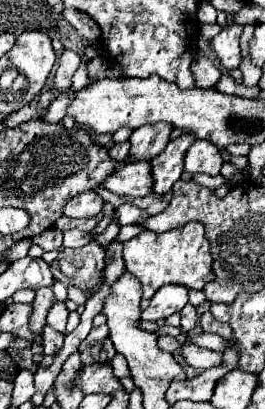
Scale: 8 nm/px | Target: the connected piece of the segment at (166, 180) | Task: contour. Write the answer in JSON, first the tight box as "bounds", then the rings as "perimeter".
{"bounds":[152,133,196,195],"perimeter":[[[192,133],[180,135],[178,139],[172,139],[164,153],[154,157],[152,163],[152,177],[154,177],[154,193],[162,195],[172,189],[172,185],[180,179],[184,171],[184,153],[192,145],[196,137]]]}

